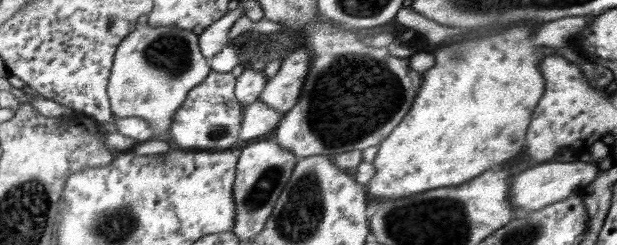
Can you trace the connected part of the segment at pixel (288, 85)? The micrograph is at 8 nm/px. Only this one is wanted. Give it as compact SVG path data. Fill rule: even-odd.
M298 48L283 59L278 73L266 82L258 101L266 103L274 111L286 113L300 98L302 84L310 72L312 55L306 49Z

